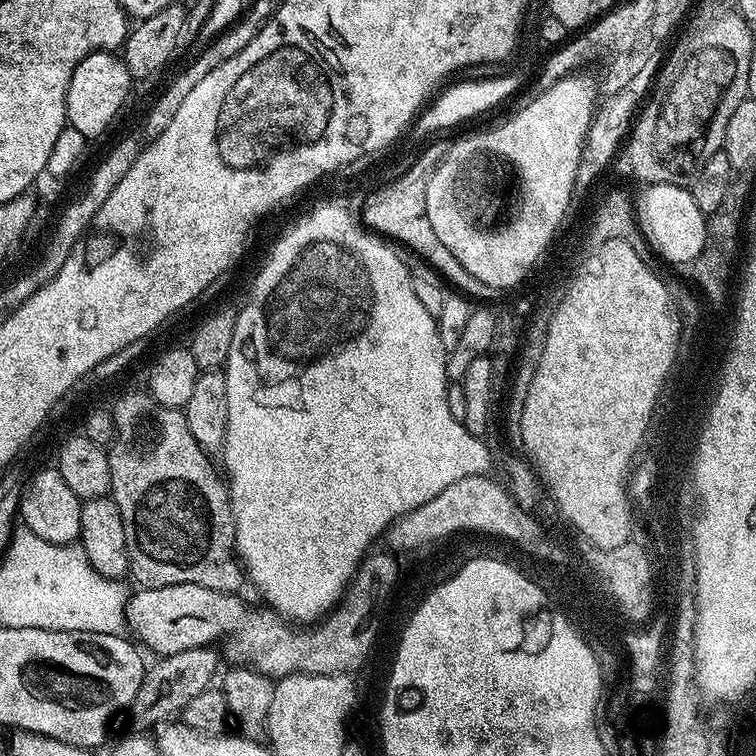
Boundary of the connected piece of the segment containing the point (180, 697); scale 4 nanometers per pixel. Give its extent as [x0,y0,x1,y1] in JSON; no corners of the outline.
[126,647,222,734]

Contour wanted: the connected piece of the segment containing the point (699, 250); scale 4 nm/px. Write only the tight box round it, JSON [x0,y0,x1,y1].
[635,184,708,265]

